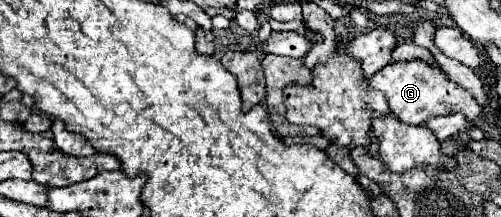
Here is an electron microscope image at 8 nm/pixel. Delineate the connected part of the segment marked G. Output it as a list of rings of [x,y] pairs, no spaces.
[[[421,59],[391,63],[373,75],[369,79],[369,85],[371,89],[387,95],[391,113],[395,113],[399,121],[407,125],[421,125],[431,117],[441,117],[451,113],[463,113],[469,121],[475,121],[481,113],[481,105],[477,103],[477,99],[473,99],[473,95],[469,95],[469,91],[453,83],[441,67],[429,65],[427,61]]]

